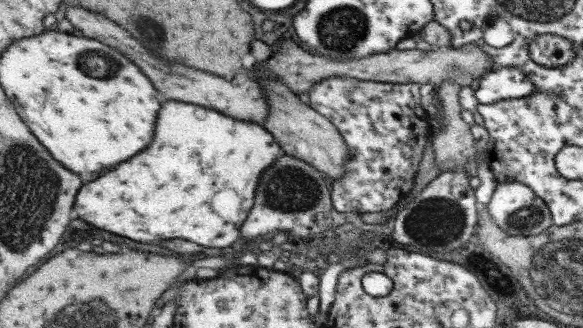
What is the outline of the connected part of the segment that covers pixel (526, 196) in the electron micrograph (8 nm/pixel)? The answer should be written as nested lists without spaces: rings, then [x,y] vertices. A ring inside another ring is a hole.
[[[498,183],[486,205],[494,223],[508,235],[538,235],[553,224],[546,202],[526,184]]]

